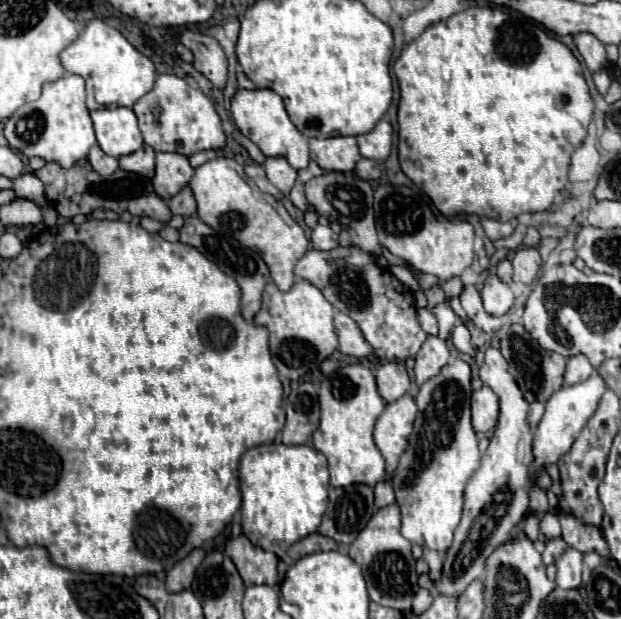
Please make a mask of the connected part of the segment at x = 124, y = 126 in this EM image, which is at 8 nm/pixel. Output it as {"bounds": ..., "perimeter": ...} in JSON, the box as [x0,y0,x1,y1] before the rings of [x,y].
{"bounds":[91,107,143,157],"perimeter":[[[103,107],[91,111],[101,149],[111,157],[123,157],[143,147],[137,117],[129,107]]]}

